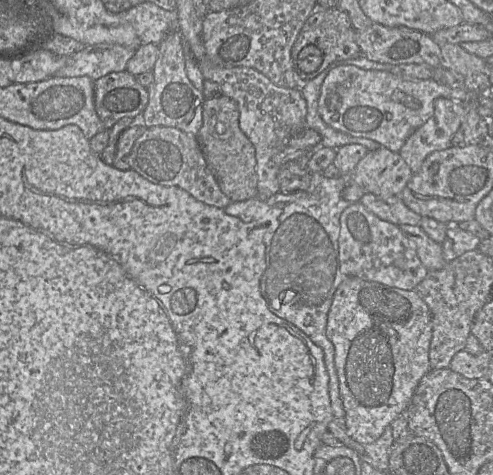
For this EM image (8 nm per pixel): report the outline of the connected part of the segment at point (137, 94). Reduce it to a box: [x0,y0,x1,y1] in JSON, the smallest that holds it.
[94,71,148,130]

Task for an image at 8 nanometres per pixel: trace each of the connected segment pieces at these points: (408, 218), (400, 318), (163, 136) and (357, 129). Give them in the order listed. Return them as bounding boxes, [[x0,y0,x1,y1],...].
[[360,194,422,226],[326,276,431,445],[129,126,232,209],[318,65,467,152]]

